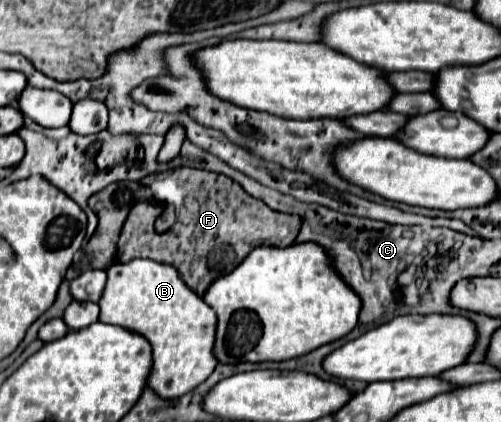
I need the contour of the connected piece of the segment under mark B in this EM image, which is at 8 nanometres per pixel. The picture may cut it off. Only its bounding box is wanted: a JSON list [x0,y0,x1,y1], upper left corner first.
[99,258,219,398]

